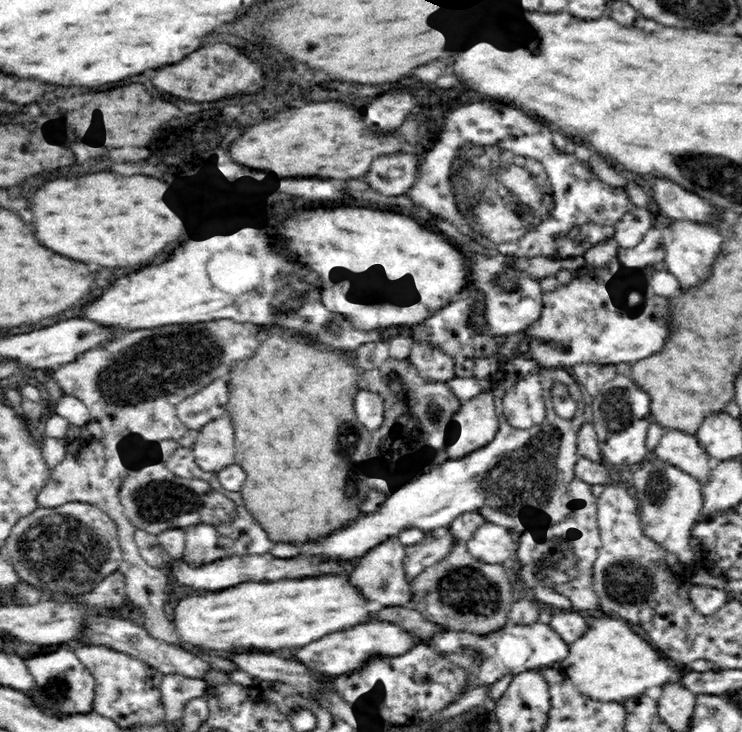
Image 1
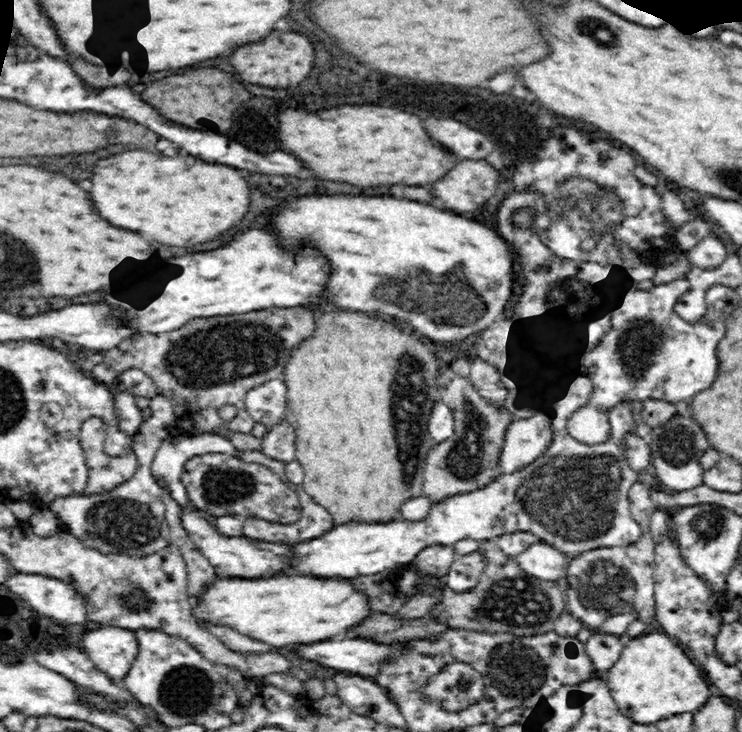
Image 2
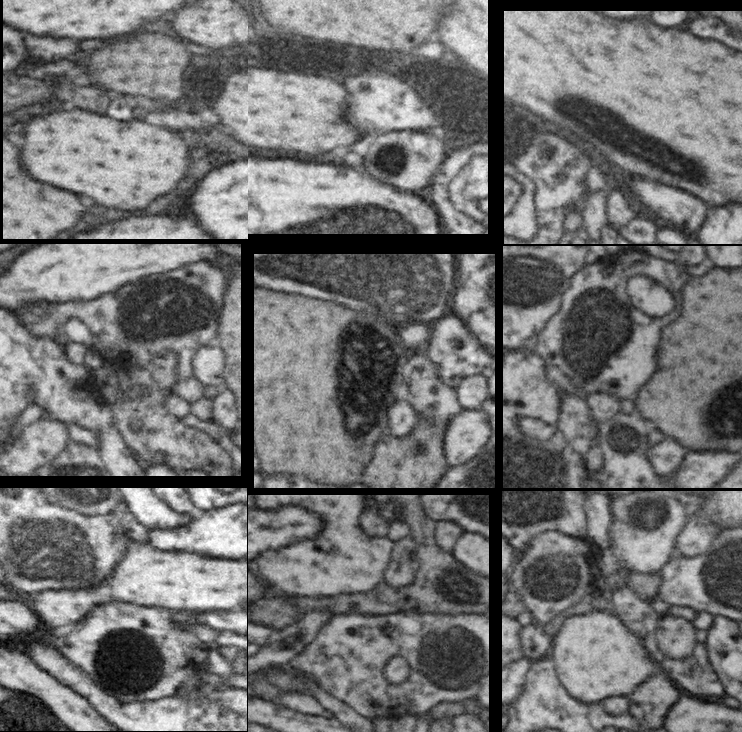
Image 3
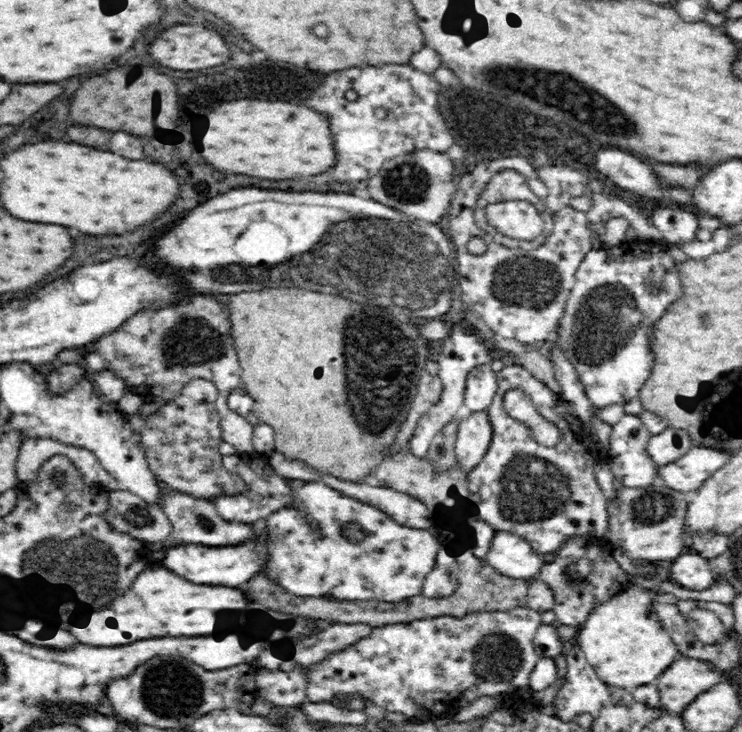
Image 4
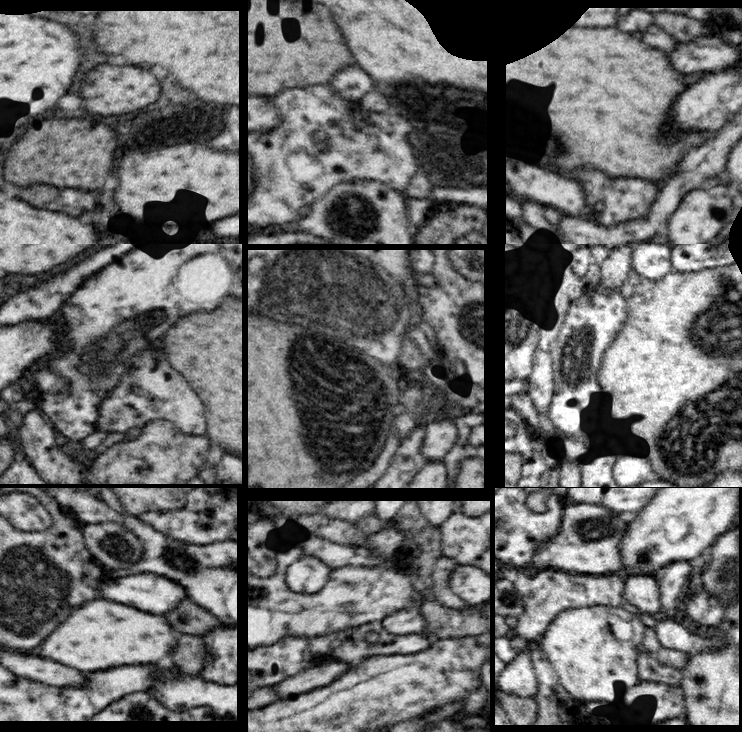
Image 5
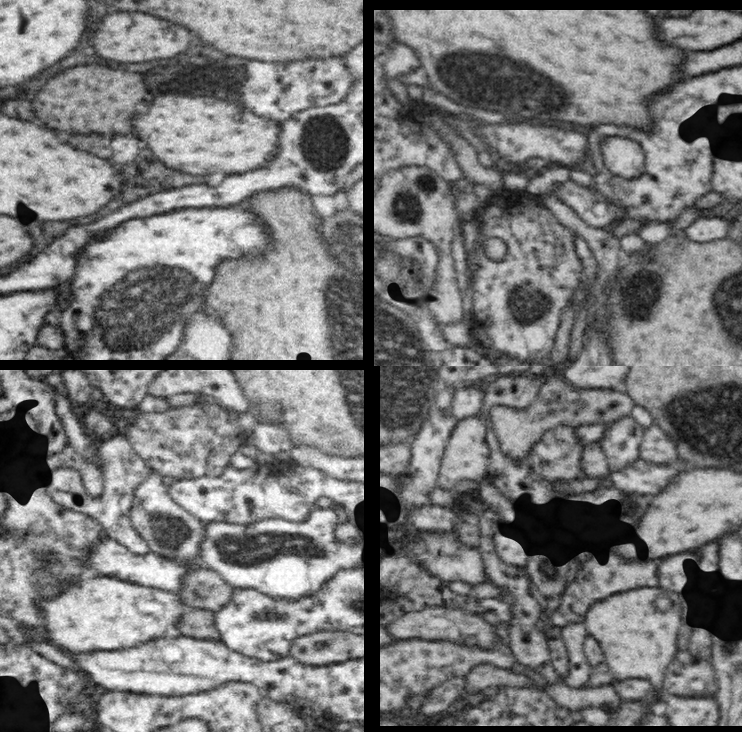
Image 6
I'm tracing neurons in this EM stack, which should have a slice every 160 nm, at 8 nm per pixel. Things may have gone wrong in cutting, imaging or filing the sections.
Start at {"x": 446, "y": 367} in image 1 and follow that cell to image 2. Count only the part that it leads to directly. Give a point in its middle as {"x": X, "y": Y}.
{"x": 485, "y": 380}

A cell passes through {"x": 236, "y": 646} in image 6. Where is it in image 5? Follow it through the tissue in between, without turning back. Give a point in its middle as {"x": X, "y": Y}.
{"x": 228, "y": 652}

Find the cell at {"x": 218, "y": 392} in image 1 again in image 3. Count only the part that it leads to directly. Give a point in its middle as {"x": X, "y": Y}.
{"x": 209, "y": 362}

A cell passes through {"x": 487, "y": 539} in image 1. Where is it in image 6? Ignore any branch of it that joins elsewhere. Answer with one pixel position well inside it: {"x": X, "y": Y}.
{"x": 512, "y": 546}

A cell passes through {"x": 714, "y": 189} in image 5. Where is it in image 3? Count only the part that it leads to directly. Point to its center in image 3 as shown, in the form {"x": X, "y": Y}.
{"x": 735, "y": 238}

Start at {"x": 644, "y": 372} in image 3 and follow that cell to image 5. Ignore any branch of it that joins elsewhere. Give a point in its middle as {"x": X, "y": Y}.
{"x": 588, "y": 327}

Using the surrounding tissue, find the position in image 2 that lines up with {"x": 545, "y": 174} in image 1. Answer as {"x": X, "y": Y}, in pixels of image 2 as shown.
{"x": 629, "y": 194}

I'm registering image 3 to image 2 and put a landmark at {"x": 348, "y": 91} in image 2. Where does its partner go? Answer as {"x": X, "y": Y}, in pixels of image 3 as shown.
{"x": 295, "y": 55}

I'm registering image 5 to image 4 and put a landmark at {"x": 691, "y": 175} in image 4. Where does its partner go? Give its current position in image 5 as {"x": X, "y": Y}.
{"x": 655, "y": 216}

